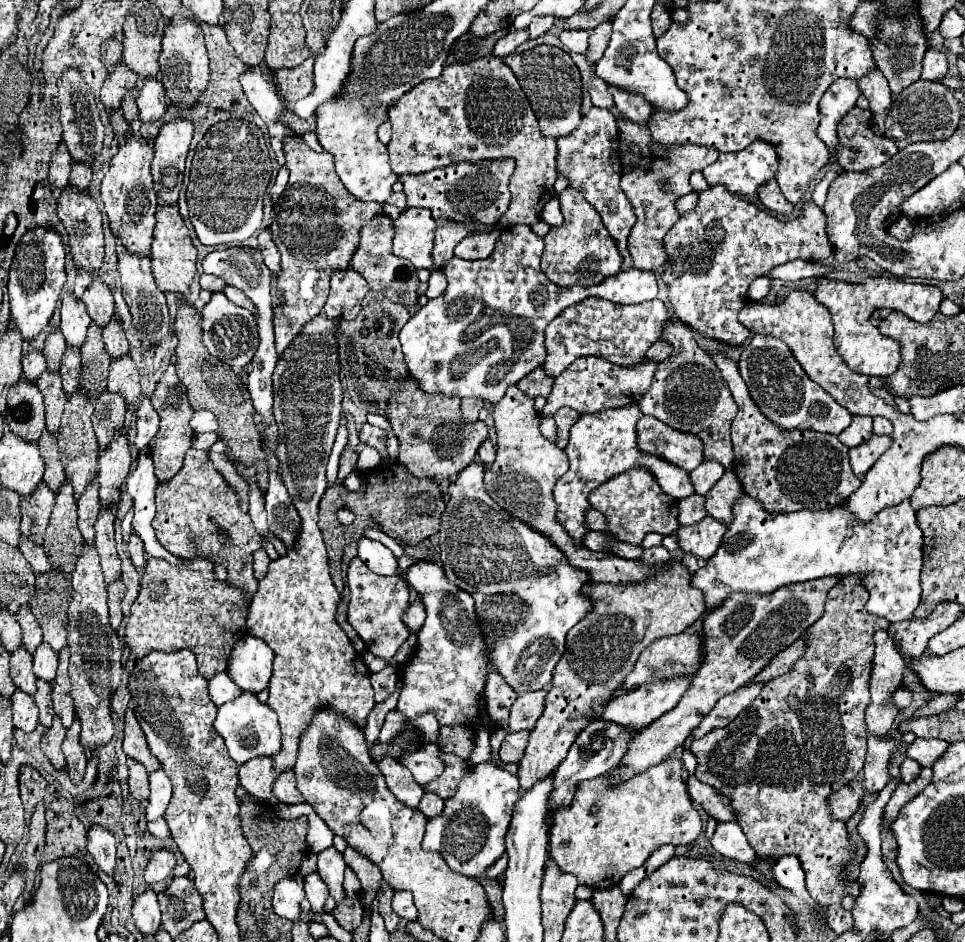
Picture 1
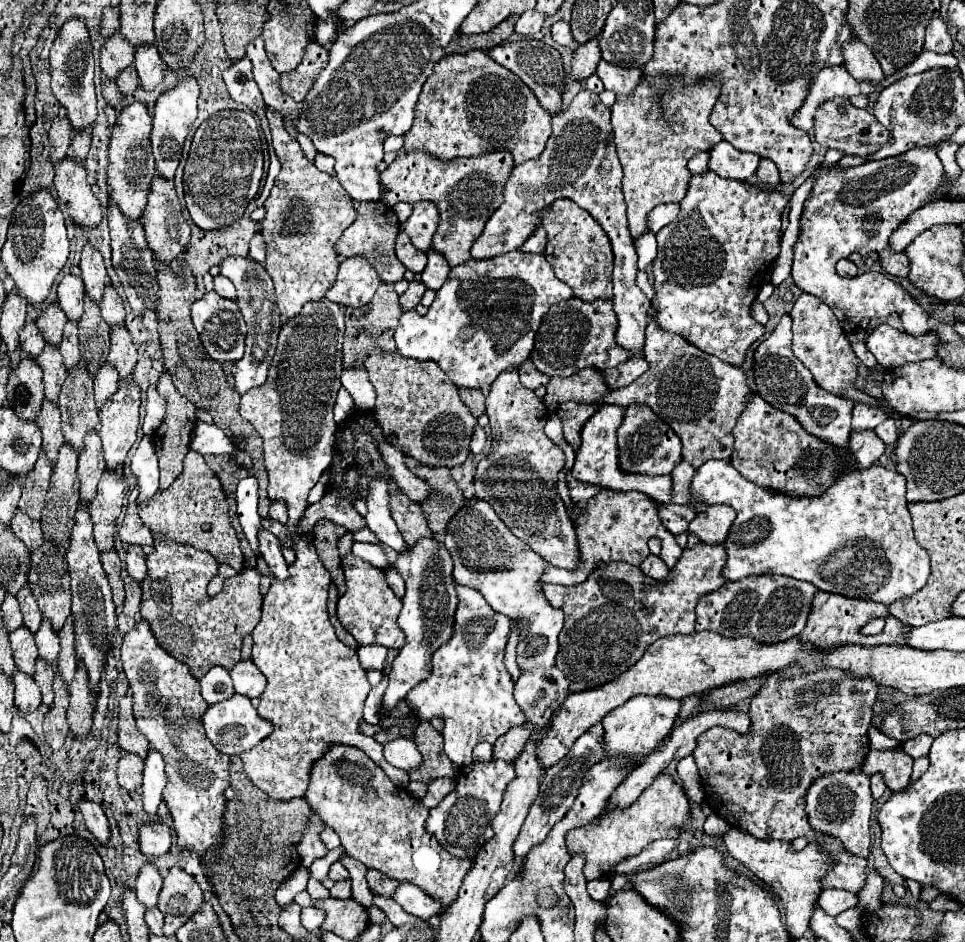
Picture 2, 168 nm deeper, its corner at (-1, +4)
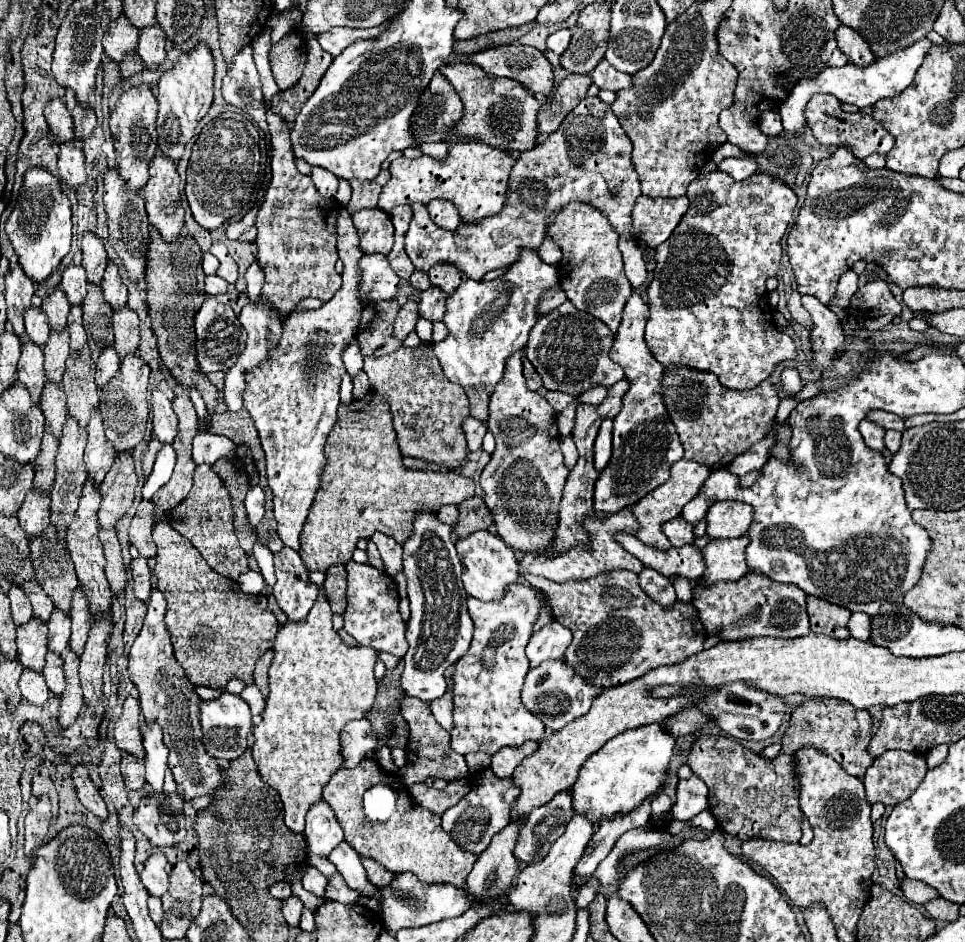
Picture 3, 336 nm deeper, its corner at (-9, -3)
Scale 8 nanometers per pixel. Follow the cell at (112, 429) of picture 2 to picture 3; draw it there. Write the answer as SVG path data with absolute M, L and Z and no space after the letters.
M137 355L121 361L121 369L113 383L99 393L99 411L103 417L105 433L117 453L133 451L145 437L145 425L149 419L149 367Z

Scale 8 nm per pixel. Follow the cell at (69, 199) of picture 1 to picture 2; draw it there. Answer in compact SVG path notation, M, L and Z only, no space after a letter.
M65 156L65 160L55 166L55 190L77 224L93 228L101 222L101 206L85 180L83 164Z

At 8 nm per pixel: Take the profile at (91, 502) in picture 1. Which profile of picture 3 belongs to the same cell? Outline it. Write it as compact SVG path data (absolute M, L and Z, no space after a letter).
M93 411L87 433L89 433L89 439L87 439L87 447L85 447L85 465L87 465L89 477L93 479L93 485L99 487L103 483L107 471L111 469L117 451L113 451L113 445L105 437L99 411Z

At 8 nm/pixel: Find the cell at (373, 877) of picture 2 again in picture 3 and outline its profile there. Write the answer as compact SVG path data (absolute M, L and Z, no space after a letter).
M361 859L363 861L363 867L365 867L365 871L367 871L367 877L369 877L369 881L373 883L373 885L377 885L377 887L387 887L393 879L395 879L395 875L393 873L389 873L385 867L381 867L379 863L375 863L375 861L371 861L371 859Z

